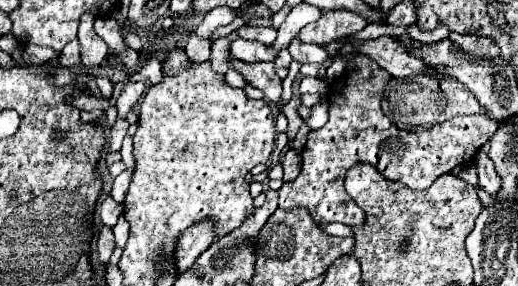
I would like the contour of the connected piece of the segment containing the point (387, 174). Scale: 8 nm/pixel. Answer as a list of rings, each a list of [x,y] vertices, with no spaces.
[[[356,54],[354,70],[334,80],[328,92],[330,120],[320,130],[312,130],[308,134],[298,178],[282,184],[278,190],[282,210],[306,208],[318,226],[342,222],[360,228],[364,226],[365,214],[344,190],[344,174],[354,164],[368,162],[376,166],[384,178],[414,190],[424,190],[432,186],[438,176],[448,174],[456,164],[472,162],[484,142],[498,130],[498,124],[486,114],[454,116],[420,132],[402,130],[394,126],[380,108],[380,88],[390,80],[392,76],[384,74],[384,70],[380,70],[380,66],[376,66],[376,62],[372,62],[366,54]]]

